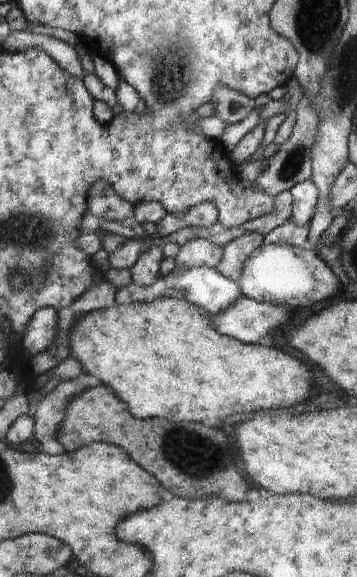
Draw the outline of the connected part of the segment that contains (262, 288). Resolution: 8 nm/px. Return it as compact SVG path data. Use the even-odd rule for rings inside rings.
M262 244L259 246L244 263L242 276L238 281L240 290L243 295L248 298L273 304L274 306L287 306L289 309L305 309L305 307L313 307L315 303L321 303L325 299L331 299L333 295L337 295L337 291L341 289L335 273L331 271L331 267L321 261L319 253L315 255L313 250L298 248L287 244Z

